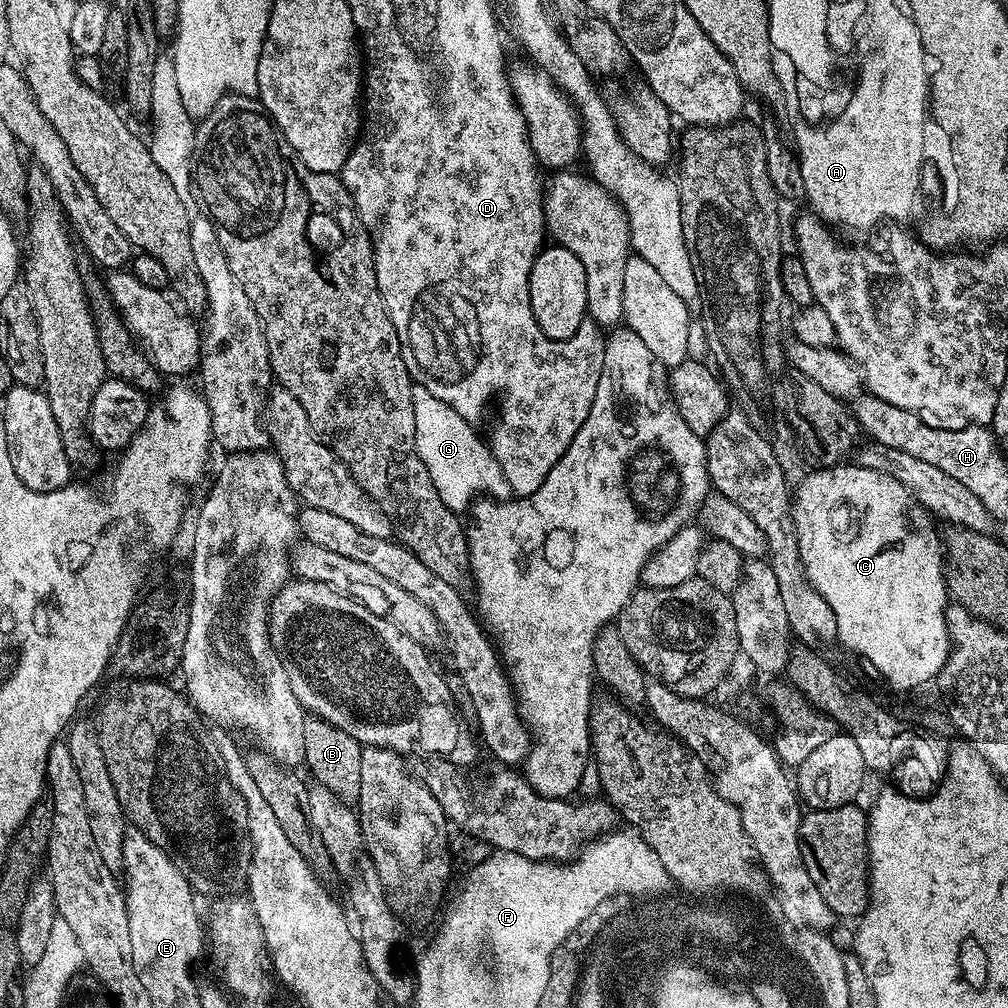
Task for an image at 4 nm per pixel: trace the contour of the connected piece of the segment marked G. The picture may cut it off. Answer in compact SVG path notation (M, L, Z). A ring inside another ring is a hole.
M419 386L412 389L412 405L416 453L434 482L438 498L446 502L449 510L457 514L467 513L474 501L485 494L499 501L513 495L506 482L506 474L502 474L502 466L498 466L492 457L491 447L485 441L483 444L479 434L472 429L475 428L473 421L462 418L462 414L446 406L442 398L434 398L430 390Z

